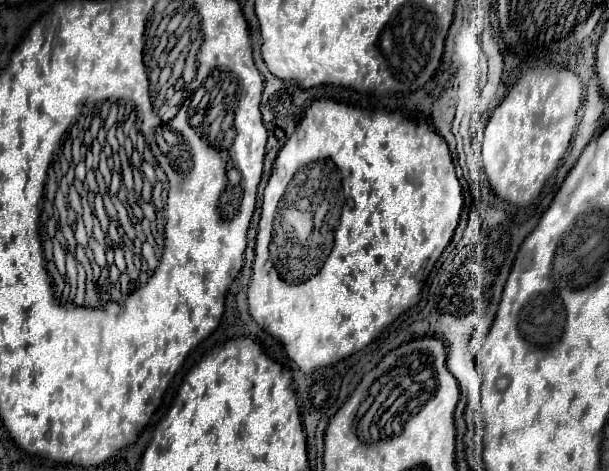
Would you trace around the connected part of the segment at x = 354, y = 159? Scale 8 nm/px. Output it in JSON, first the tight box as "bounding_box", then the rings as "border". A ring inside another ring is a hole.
{"bounding_box":[249,98,463,372],"border":[[[320,98],[307,108],[303,120],[299,122],[299,128],[291,134],[291,140],[279,150],[279,156],[273,164],[273,174],[269,178],[269,184],[263,192],[263,206],[261,206],[261,220],[257,228],[257,246],[255,246],[255,262],[253,262],[253,276],[249,284],[249,312],[255,318],[257,324],[261,324],[267,332],[277,336],[287,356],[299,366],[301,372],[311,372],[319,366],[335,364],[353,352],[365,348],[373,338],[381,334],[385,326],[389,326],[399,314],[403,314],[407,308],[417,304],[421,286],[435,266],[437,258],[443,254],[445,246],[449,244],[463,206],[461,196],[461,184],[453,170],[453,160],[447,148],[447,142],[437,134],[436,130],[423,120],[418,114],[410,115],[403,111],[368,110],[357,105]],[[289,208],[299,208],[303,214],[309,214],[311,218],[311,232],[305,234],[303,240],[303,228],[289,228]]]}

